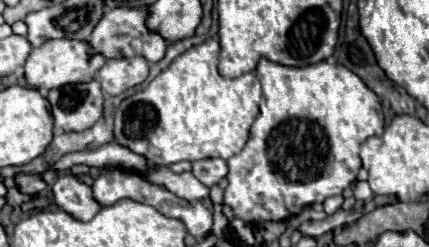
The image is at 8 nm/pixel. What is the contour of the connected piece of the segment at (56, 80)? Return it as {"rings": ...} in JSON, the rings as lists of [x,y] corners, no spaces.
{"rings":[[[47,40],[47,44],[33,48],[25,64],[25,80],[35,88],[61,88],[65,84],[77,84],[83,80],[93,80],[95,72],[105,64],[103,56],[87,56],[87,42],[81,40]]]}

